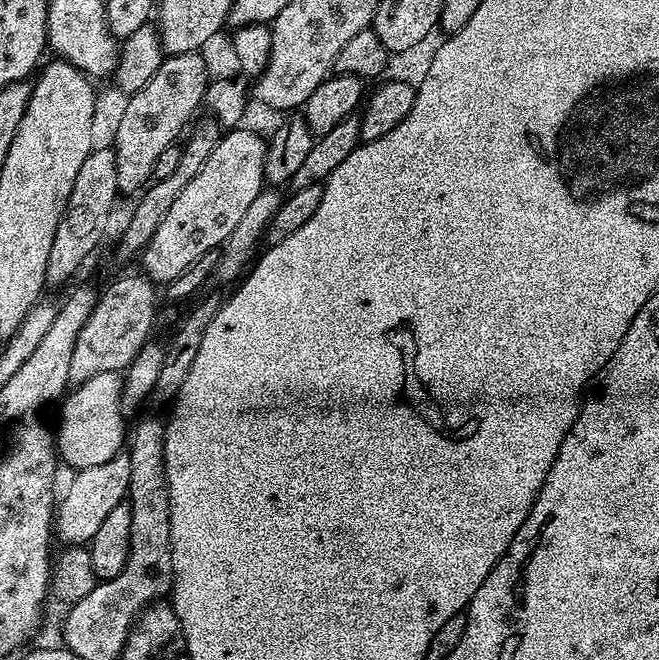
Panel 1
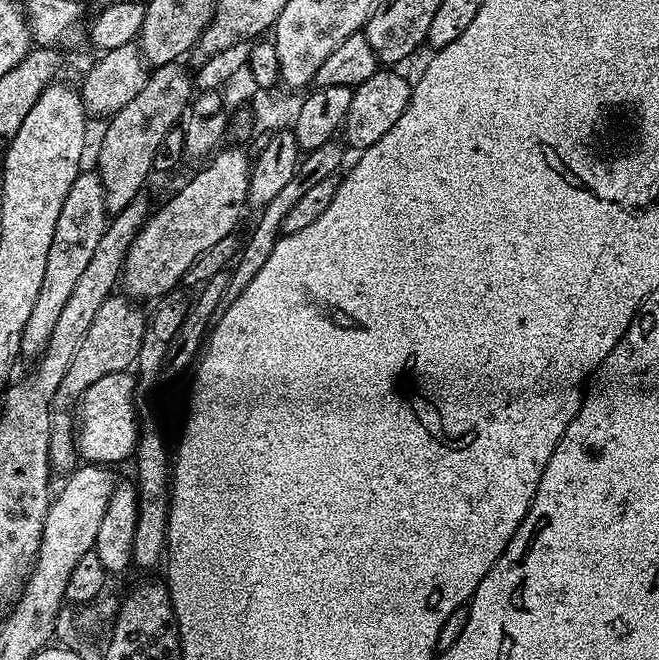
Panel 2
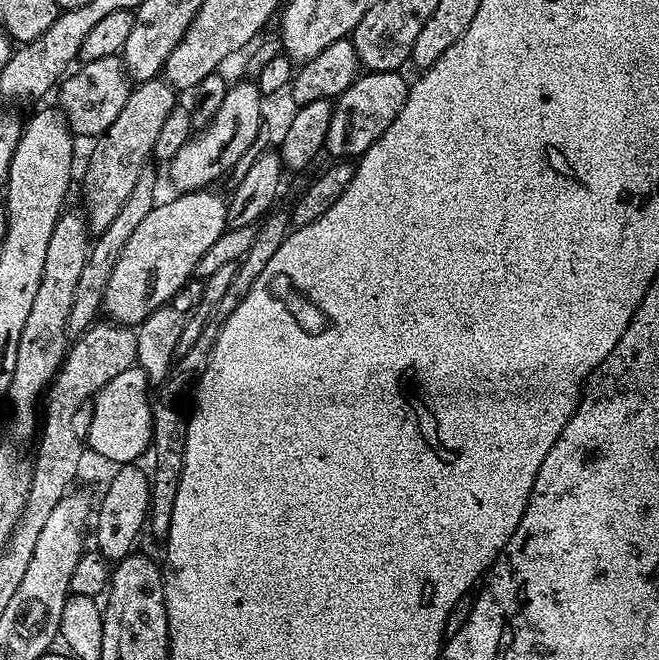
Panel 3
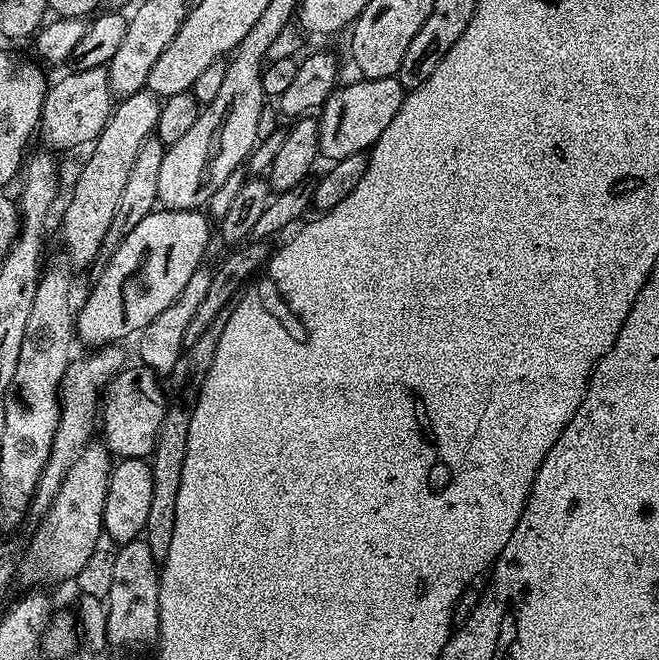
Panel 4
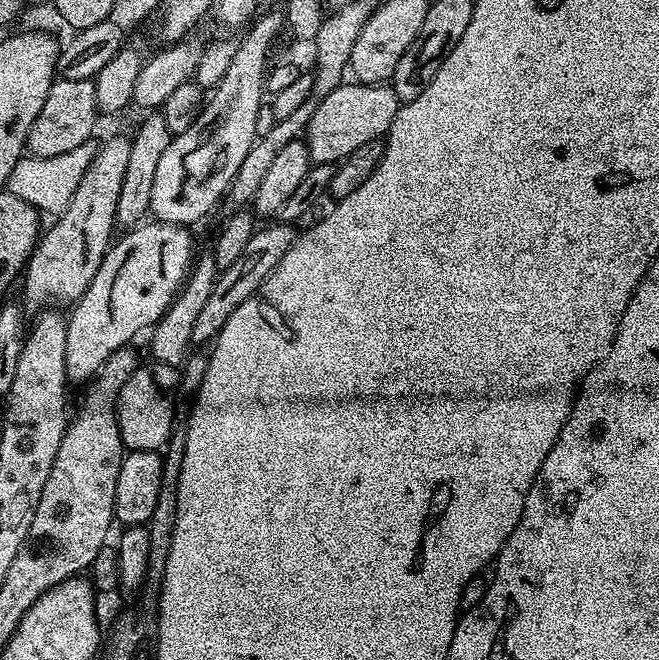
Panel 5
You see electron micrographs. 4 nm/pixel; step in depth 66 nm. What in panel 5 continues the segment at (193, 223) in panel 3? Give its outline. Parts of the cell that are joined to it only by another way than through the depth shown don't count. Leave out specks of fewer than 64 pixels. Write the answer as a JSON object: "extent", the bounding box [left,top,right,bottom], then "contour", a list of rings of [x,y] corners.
{"extent":[66,223,194,385],"contour":[[[148,223],[125,231],[128,233],[109,247],[94,282],[71,305],[66,330],[66,374],[73,385],[91,381],[110,354],[129,347],[143,328],[156,325],[188,279],[194,261],[192,236],[188,233],[191,231],[183,224]]]}

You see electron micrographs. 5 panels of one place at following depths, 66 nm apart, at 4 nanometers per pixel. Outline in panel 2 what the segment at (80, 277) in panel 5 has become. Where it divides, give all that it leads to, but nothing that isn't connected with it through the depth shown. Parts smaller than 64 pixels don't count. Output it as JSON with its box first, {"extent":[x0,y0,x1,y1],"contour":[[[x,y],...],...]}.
{"extent":[96,63,194,213],"contour":[[[183,63],[161,64],[149,75],[146,86],[122,110],[112,113],[108,129],[100,140],[100,153],[96,160],[100,181],[104,187],[104,201],[109,213],[120,212],[135,196],[145,191],[144,183],[153,175],[152,163],[162,138],[177,127],[180,117],[194,95],[194,80],[183,68]]]}

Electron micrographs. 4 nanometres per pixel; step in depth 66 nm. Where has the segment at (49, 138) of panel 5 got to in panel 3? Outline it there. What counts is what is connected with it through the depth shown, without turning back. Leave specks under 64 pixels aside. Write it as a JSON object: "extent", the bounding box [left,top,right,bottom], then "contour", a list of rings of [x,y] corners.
{"extent":[58,56,130,138],"contour":[[[120,56],[85,60],[60,81],[58,107],[68,119],[68,127],[77,137],[98,138],[110,126],[110,122],[114,122],[118,114],[122,114],[122,106],[126,106],[129,91],[130,77]]]}

